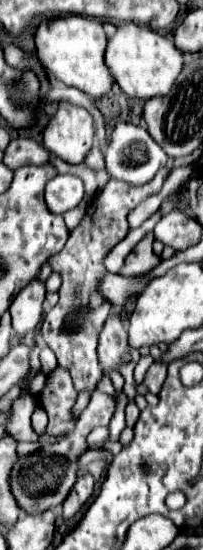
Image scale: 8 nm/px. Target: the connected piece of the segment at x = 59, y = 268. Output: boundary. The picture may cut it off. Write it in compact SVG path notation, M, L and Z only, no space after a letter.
M157 173L153 181L141 187L135 187L111 177L109 183L93 197L91 205L85 211L85 217L71 231L65 247L57 255L49 257L51 269L61 275L63 283L57 291L59 293L57 305L45 315L41 323L41 333L47 345L51 347L51 351L55 353L59 365L69 371L77 391L83 391L83 389L93 391L97 385L97 379L101 379L103 375L97 361L97 339L111 311L111 303L97 291L97 283L107 273L103 259L129 233L129 225L127 225L129 211L135 209L145 197L157 193L165 177L167 173Z

